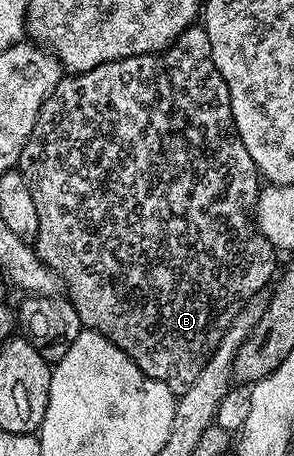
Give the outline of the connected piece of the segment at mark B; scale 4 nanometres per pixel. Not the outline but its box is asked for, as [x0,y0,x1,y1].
[19,26,278,389]

